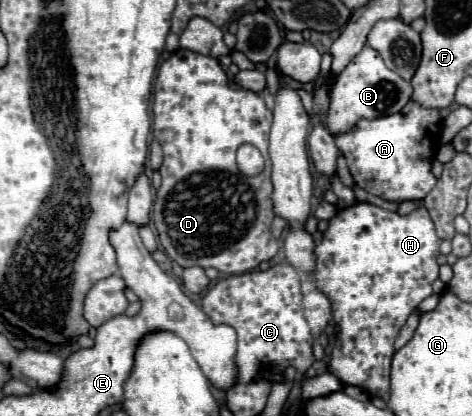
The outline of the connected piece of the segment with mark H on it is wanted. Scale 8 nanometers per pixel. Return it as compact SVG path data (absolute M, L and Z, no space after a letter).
M355 202L329 220L323 242L315 248L313 278L317 290L331 300L333 320L339 327L327 370L343 384L389 400L393 342L409 314L433 294L433 282L439 278L439 244L441 238L427 208L401 216Z

